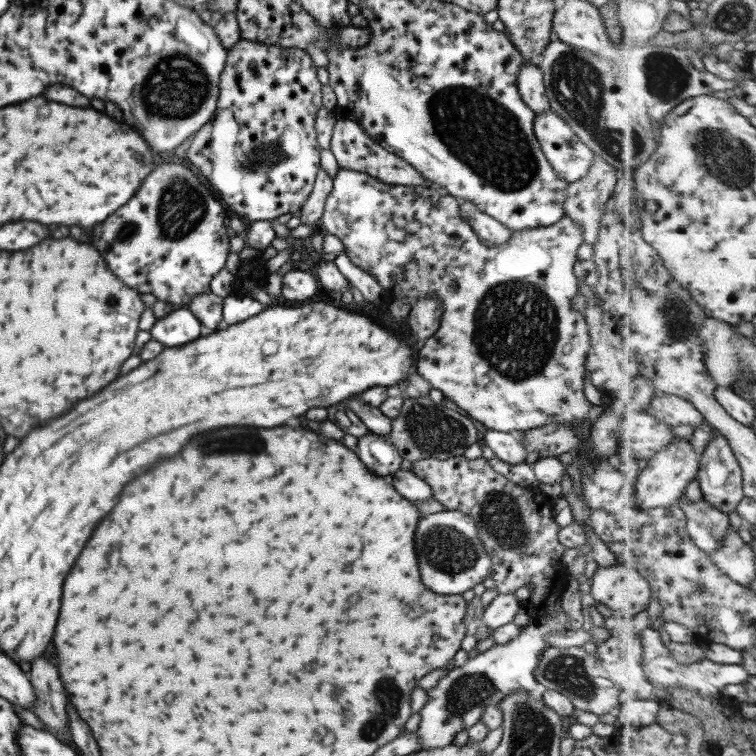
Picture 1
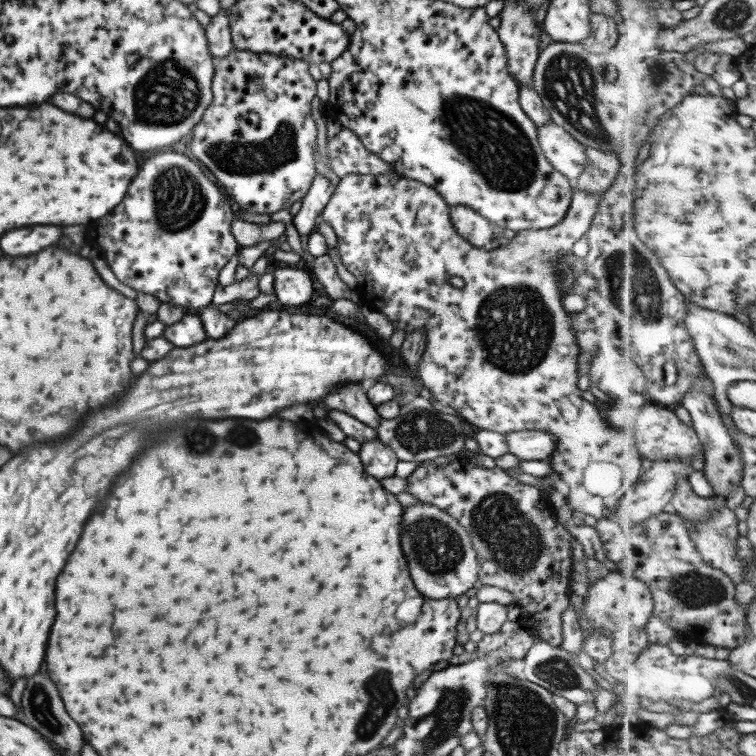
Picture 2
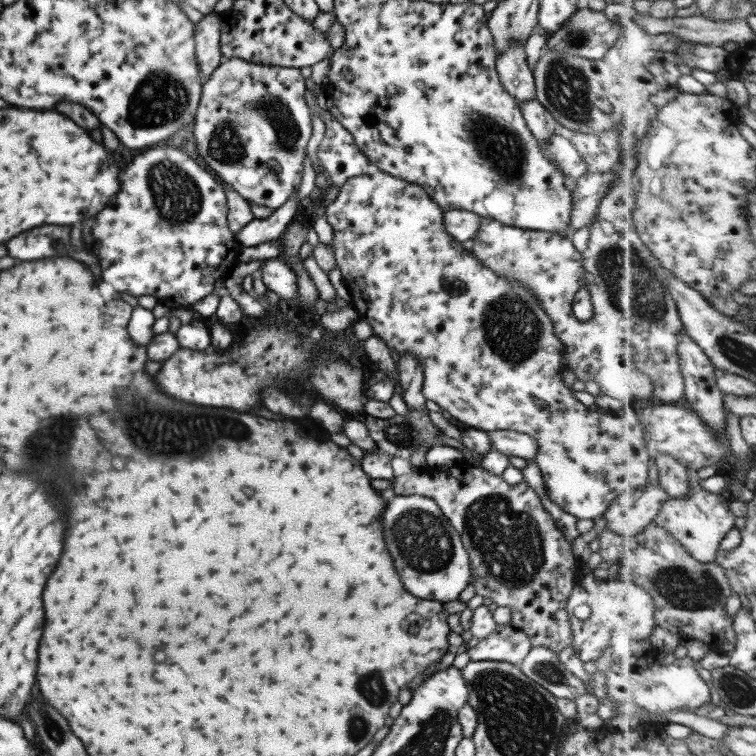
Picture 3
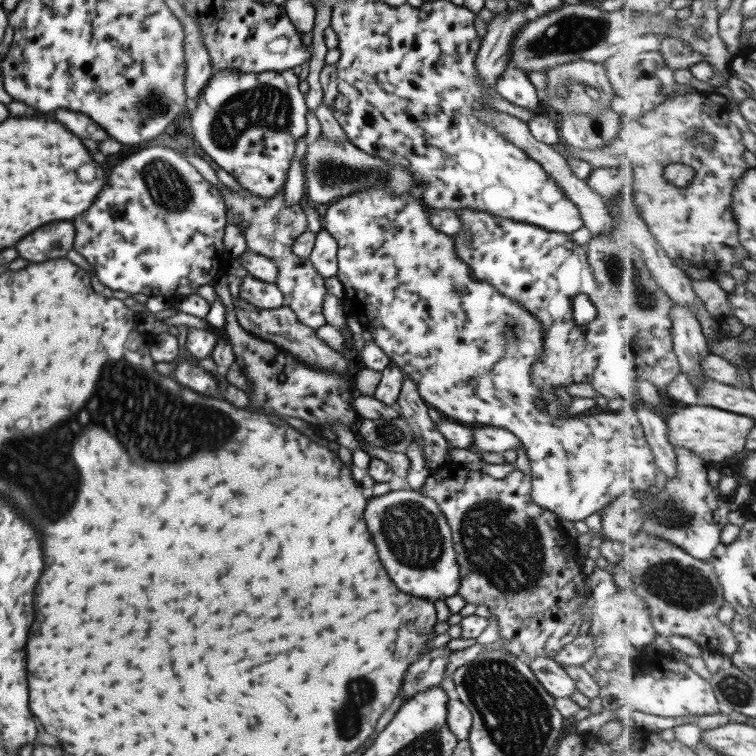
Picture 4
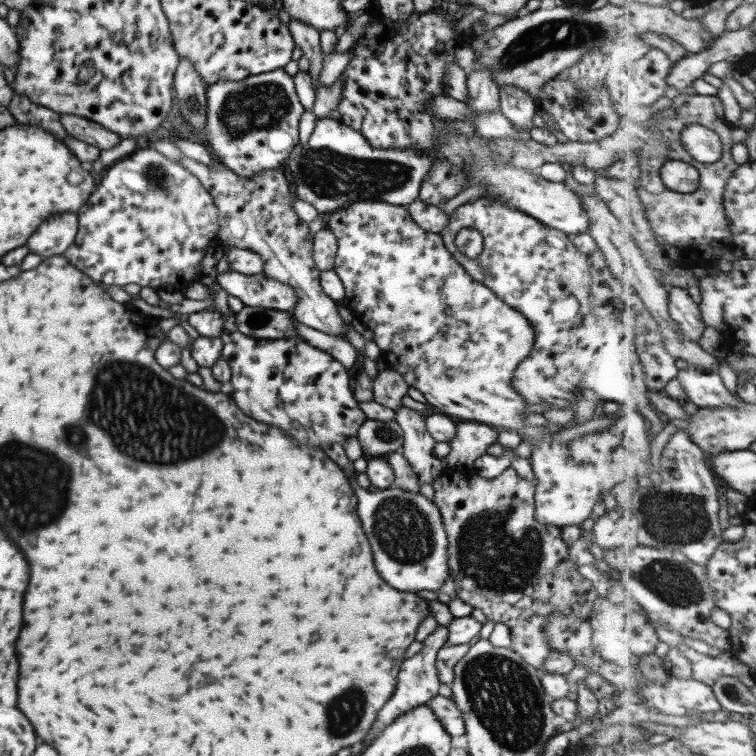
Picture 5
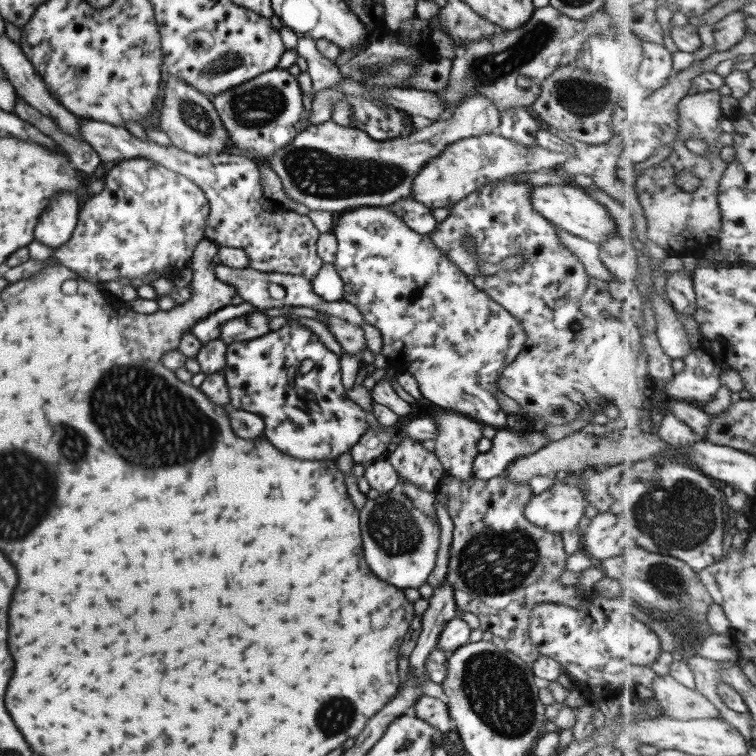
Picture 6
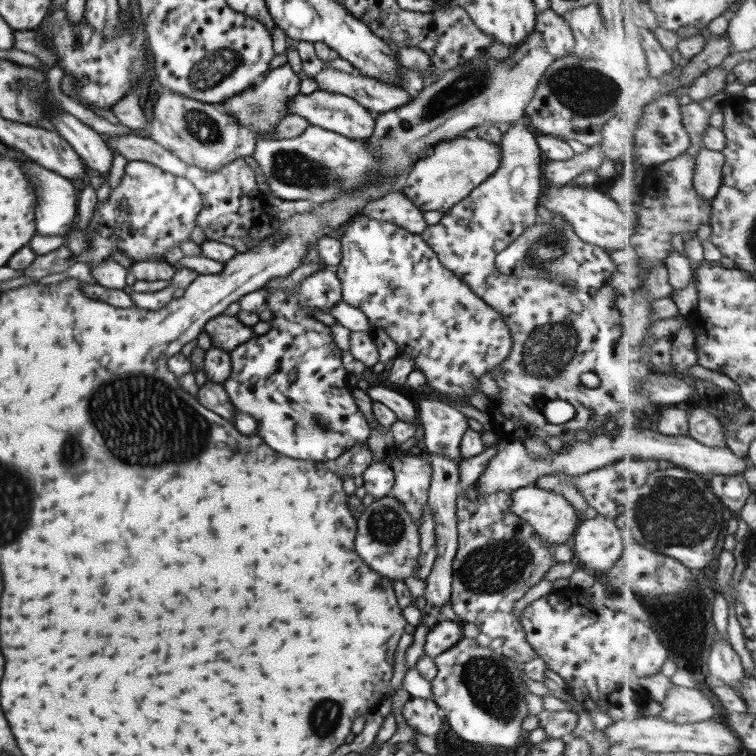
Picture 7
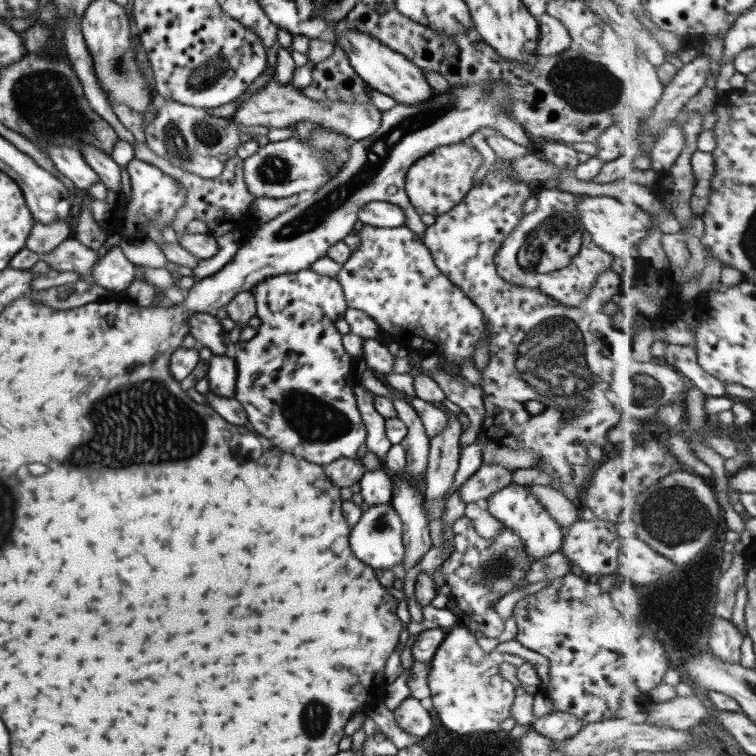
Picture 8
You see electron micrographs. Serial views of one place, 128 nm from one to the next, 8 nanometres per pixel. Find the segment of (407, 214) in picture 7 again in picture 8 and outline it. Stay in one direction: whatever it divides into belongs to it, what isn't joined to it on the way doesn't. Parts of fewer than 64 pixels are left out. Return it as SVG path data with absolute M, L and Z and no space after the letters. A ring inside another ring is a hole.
M368 202L358 212L359 225L376 226L380 228L392 228L405 226L407 222L406 213L402 207L386 202Z

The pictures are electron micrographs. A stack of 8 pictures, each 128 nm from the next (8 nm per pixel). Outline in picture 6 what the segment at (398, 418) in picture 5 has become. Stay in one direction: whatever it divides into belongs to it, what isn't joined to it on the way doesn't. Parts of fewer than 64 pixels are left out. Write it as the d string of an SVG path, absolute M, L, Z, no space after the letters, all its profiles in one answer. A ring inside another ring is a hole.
M406 437L394 446L387 453L386 460L392 463L399 479L404 479L426 492L435 491L446 471L434 452L424 448L421 440L412 437Z

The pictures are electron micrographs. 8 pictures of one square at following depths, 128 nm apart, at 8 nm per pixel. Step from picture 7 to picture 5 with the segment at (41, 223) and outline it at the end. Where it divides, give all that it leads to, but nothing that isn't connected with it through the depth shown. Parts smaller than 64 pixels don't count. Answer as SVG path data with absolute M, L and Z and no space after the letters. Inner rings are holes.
M60 214L56 218L48 218L40 224L40 228L30 236L28 250L30 254L38 254L42 258L62 255L74 243L79 228L76 214Z

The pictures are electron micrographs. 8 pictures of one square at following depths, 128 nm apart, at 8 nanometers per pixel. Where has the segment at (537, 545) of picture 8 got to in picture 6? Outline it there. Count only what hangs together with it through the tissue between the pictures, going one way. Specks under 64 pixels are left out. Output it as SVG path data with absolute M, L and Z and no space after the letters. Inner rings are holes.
M600 465L598 468L582 469L582 471L560 471L554 476L556 481L552 487L540 494L534 494L530 498L530 502L524 510L524 517L534 525L553 533L562 534L577 529L580 520L585 516L584 510L589 505L586 489L582 487L582 484L588 478L592 478L596 472L603 471L605 468L604 465Z

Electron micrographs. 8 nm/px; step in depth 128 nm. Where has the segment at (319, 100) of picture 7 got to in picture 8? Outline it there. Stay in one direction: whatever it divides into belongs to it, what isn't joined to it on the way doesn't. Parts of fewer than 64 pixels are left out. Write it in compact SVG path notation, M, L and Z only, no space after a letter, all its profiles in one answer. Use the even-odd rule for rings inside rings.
M278 44L272 45L267 50L268 64L264 71L268 72L269 80L264 89L256 90L252 95L243 101L236 109L234 116L230 121L239 124L248 130L262 130L263 128L284 128L302 120L308 120L312 124L324 126L328 130L340 132L344 136L348 136L352 142L364 140L368 136L372 136L380 123L382 123L382 112L368 103L348 103L344 101L316 101L310 99L306 95L300 93L292 84L282 86L278 84L278 80L274 80L274 70L276 68Z

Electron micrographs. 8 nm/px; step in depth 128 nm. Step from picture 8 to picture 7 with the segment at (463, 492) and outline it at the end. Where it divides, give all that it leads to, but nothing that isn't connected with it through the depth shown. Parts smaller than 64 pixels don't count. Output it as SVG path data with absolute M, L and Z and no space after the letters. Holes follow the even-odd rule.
M609 427L601 428L596 433L590 434L590 441L582 442L578 440L564 445L559 450L551 450L548 455L544 457L530 456L526 451L523 443L520 441L500 442L497 444L496 454L492 456L486 470L482 472L482 476L476 480L475 490L477 495L482 495L482 493L496 493L498 491L514 491L522 488L527 488L533 486L534 482L539 479L541 476L546 476L554 474L554 472L564 472L570 476L578 476L581 474L586 474L591 470L597 470L598 468L604 468L612 462L618 462L618 460L680 460L684 461L688 468L692 469L693 473L700 473L702 476L740 476L744 475L746 470L750 469L753 464L750 462L750 459L744 457L744 455L738 455L732 448L720 447L720 446L710 446L700 442L696 437L690 436L660 436L660 434L654 434L654 432L642 432L642 434L634 434L634 428L632 428L632 434L626 434L626 428L620 428L620 434L614 435L614 446L608 444L610 440L610 433L608 432Z

